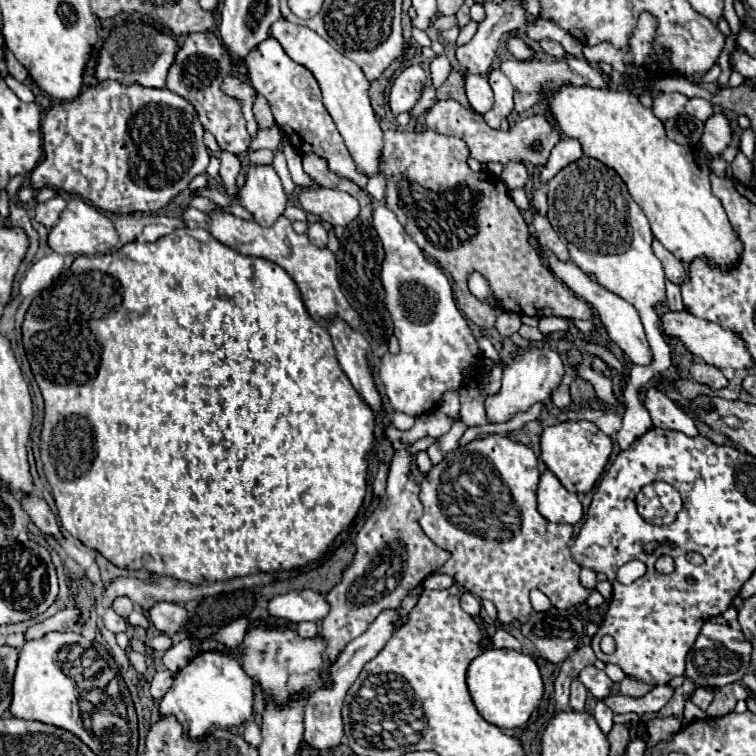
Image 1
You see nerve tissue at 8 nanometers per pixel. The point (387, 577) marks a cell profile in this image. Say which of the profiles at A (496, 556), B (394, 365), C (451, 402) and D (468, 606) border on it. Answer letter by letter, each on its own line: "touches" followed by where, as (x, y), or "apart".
A: touches (425, 532)
B: touches (427, 412)
C: touches (445, 415)
D: apart

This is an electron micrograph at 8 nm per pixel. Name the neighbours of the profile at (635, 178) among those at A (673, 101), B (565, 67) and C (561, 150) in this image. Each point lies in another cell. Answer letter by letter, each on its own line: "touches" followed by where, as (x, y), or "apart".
A: touches (656, 115)
B: touches (577, 84)
C: touches (578, 142)

